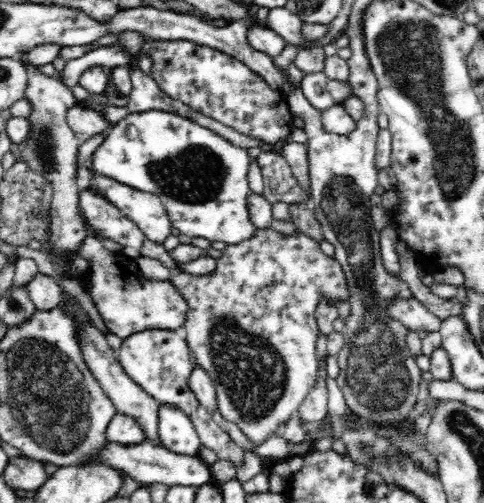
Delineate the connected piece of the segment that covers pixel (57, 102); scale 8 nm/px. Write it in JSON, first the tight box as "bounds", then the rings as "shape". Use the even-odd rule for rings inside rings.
{"bounds":[19,67,87,278],"shape":[[[27,67],[28,68],[28,86],[26,88],[26,94],[25,98],[34,107],[34,112],[33,114],[28,118],[28,120],[31,122],[32,125],[32,135],[29,136],[29,140],[25,142],[25,144],[19,145],[19,148],[22,150],[22,158],[21,161],[27,161],[31,167],[33,167],[33,171],[37,171],[37,173],[46,176],[50,182],[52,182],[53,187],[54,187],[54,196],[53,196],[53,201],[50,204],[50,228],[51,231],[53,231],[53,236],[49,238],[49,241],[51,241],[51,249],[53,249],[53,262],[55,266],[57,267],[58,270],[61,272],[67,274],[69,277],[74,278],[74,272],[73,276],[70,276],[66,270],[68,269],[68,266],[66,266],[66,260],[64,260],[64,254],[67,251],[75,251],[78,253],[78,248],[80,245],[80,242],[84,239],[84,230],[87,229],[87,224],[85,220],[83,219],[82,216],[82,210],[79,208],[79,192],[81,192],[81,186],[77,186],[77,178],[76,178],[76,156],[77,156],[77,149],[79,148],[80,143],[83,143],[83,140],[78,139],[75,134],[70,130],[69,124],[67,123],[67,116],[68,113],[70,112],[71,108],[74,108],[76,106],[76,99],[73,97],[73,94],[69,89],[66,87],[63,87],[61,85],[61,82],[59,78],[55,78],[55,76],[45,76],[41,73],[39,73],[39,67]]]}

